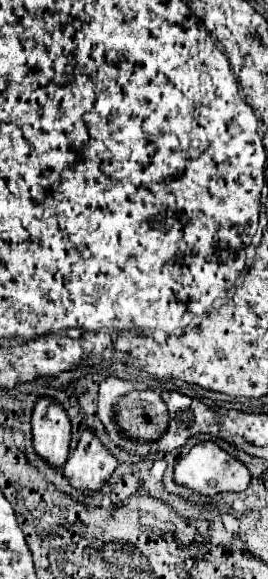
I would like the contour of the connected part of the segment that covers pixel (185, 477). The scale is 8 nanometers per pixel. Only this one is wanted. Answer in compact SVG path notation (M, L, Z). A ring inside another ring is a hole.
M201 441L175 465L175 481L185 485L189 491L213 497L223 491L245 491L251 483L251 473L243 461L223 451L217 443Z

